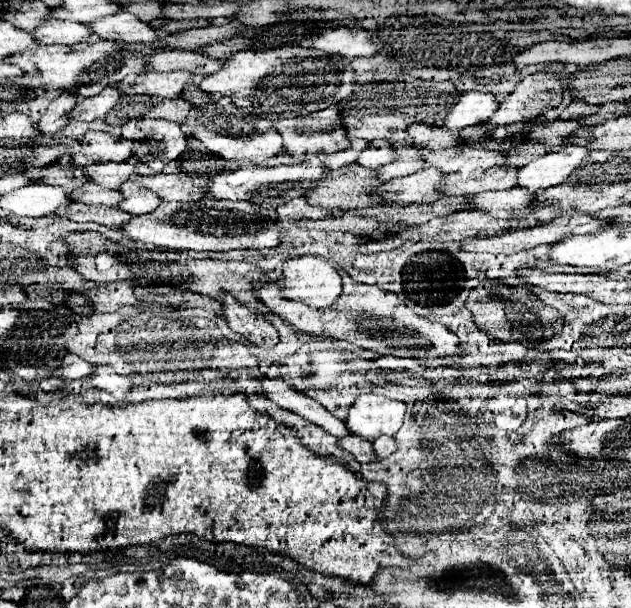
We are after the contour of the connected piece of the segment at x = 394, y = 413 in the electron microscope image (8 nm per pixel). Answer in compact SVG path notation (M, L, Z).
M372 392L356 396L356 402L350 406L346 426L366 438L376 440L378 436L394 436L406 412L406 404L398 400L388 400L384 396L376 396Z

